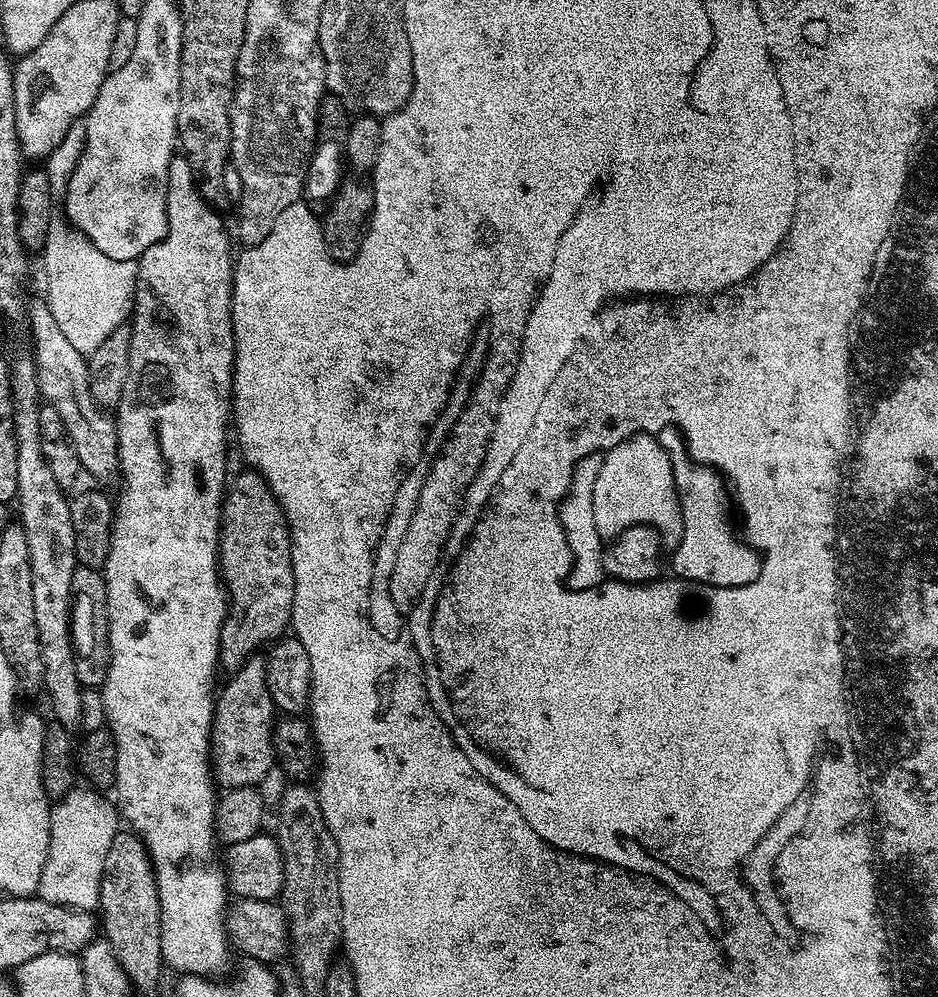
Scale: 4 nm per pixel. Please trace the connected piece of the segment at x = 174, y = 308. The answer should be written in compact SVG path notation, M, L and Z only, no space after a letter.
M183 154L173 155L170 162L170 174L168 175L168 189L166 190L166 214L168 215L168 229L162 239L154 246L150 246L150 250L146 250L140 255L136 266L136 302L132 305L132 315L130 323L132 325L132 337L130 338L130 374L126 374L126 386L122 390L122 398L119 404L114 408L114 419L116 422L116 433L118 434L118 454L120 455L120 471L119 475L124 476L124 489L120 492L120 501L116 500L114 504L114 515L112 518L112 529L110 531L111 544L109 546L108 557L106 558L103 567L102 575L104 578L104 585L108 591L108 641L110 642L110 650L112 651L112 661L110 662L110 670L106 674L106 682L102 689L104 695L104 716L106 719L106 727L112 731L112 737L116 743L118 750L118 770L116 771L116 783L114 785L115 803L118 805L119 815L122 817L123 823L127 825L131 831L135 832L140 837L140 841L144 843L144 847L148 849L148 859L152 861L152 872L156 875L156 889L158 890L158 898L160 899L160 958L165 965L168 964L172 968L181 968L180 972L190 976L200 976L205 978L215 977L215 972L220 972L228 964L228 946L230 948L230 935L228 933L228 926L226 923L226 913L230 908L230 881L226 875L225 869L216 860L212 860L216 856L216 844L218 845L218 829L216 827L216 806L218 803L217 785L214 783L214 768L210 763L212 755L212 716L214 713L214 688L212 692L212 679L216 676L216 668L218 669L218 661L220 659L220 635L222 634L222 626L225 618L228 617L229 599L226 595L226 589L222 583L220 574L220 514L224 502L224 494L226 491L226 476L224 480L224 471L228 468L228 440L230 444L230 436L224 431L229 431L230 428L230 401L232 399L232 369L236 366L236 339L234 338L234 330L232 329L232 270L234 267L234 251L232 252L232 244L228 241L228 232L224 229L224 224L220 221L221 213L212 205L207 204L202 198L202 194L198 194L198 190L194 186L194 174L190 174L190 166L188 159Z

